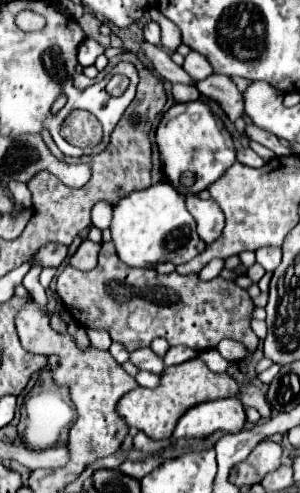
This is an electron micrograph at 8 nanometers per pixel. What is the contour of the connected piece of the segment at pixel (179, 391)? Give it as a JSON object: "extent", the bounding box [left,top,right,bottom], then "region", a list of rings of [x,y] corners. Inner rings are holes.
{"extent":[118,359,240,441],"region":[[[190,359],[186,363],[166,367],[162,373],[162,381],[156,389],[138,387],[138,389],[130,391],[126,397],[122,397],[122,401],[118,403],[118,413],[130,427],[138,427],[150,439],[160,441],[160,439],[168,439],[172,435],[174,425],[190,407],[204,403],[204,401],[212,401],[212,399],[236,397],[240,391],[238,387],[240,385],[226,373],[214,375],[202,359]]]}

